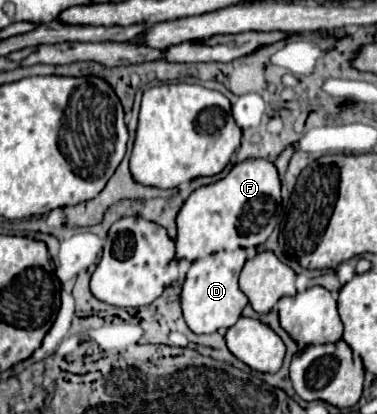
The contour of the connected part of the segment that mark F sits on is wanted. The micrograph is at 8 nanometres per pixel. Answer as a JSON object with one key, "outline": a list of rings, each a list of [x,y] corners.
{"outline":[[[246,159],[236,163],[224,179],[198,187],[182,205],[176,217],[176,257],[194,261],[222,249],[248,249],[264,243],[276,225],[280,203],[280,177],[272,161]]]}

